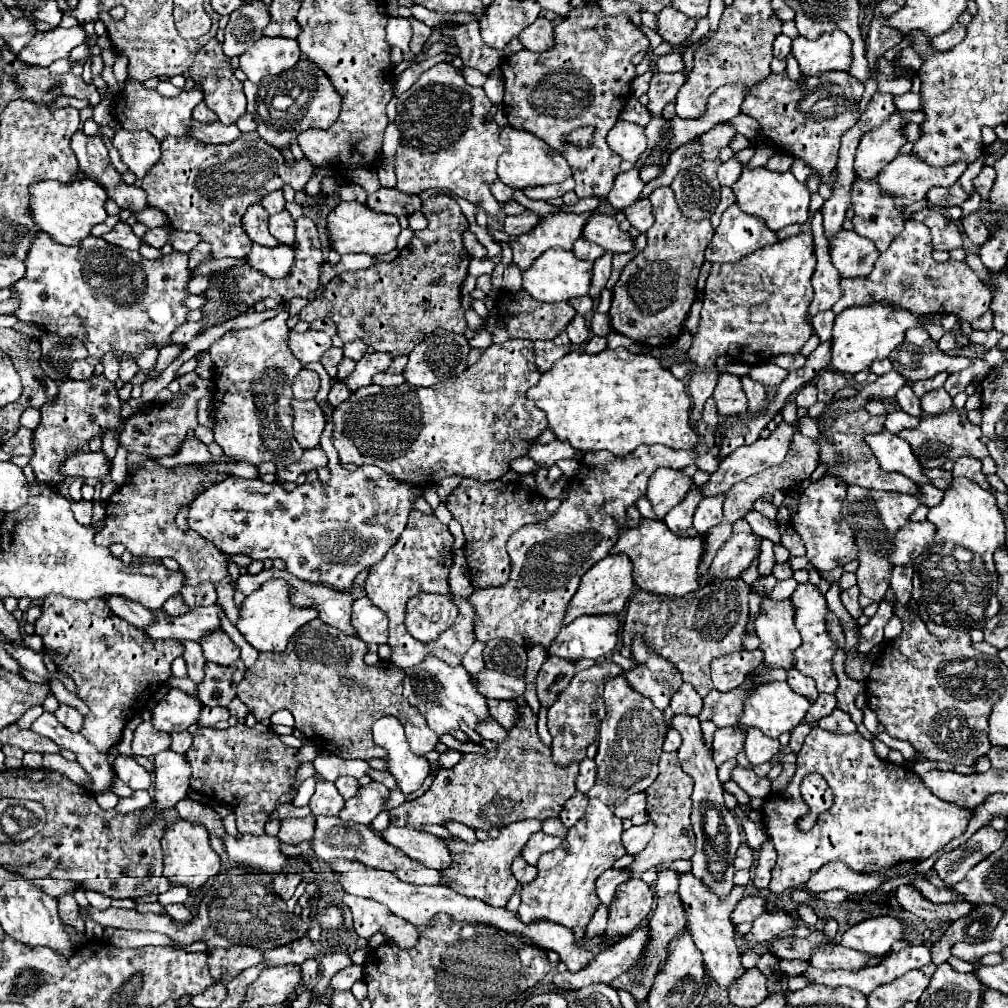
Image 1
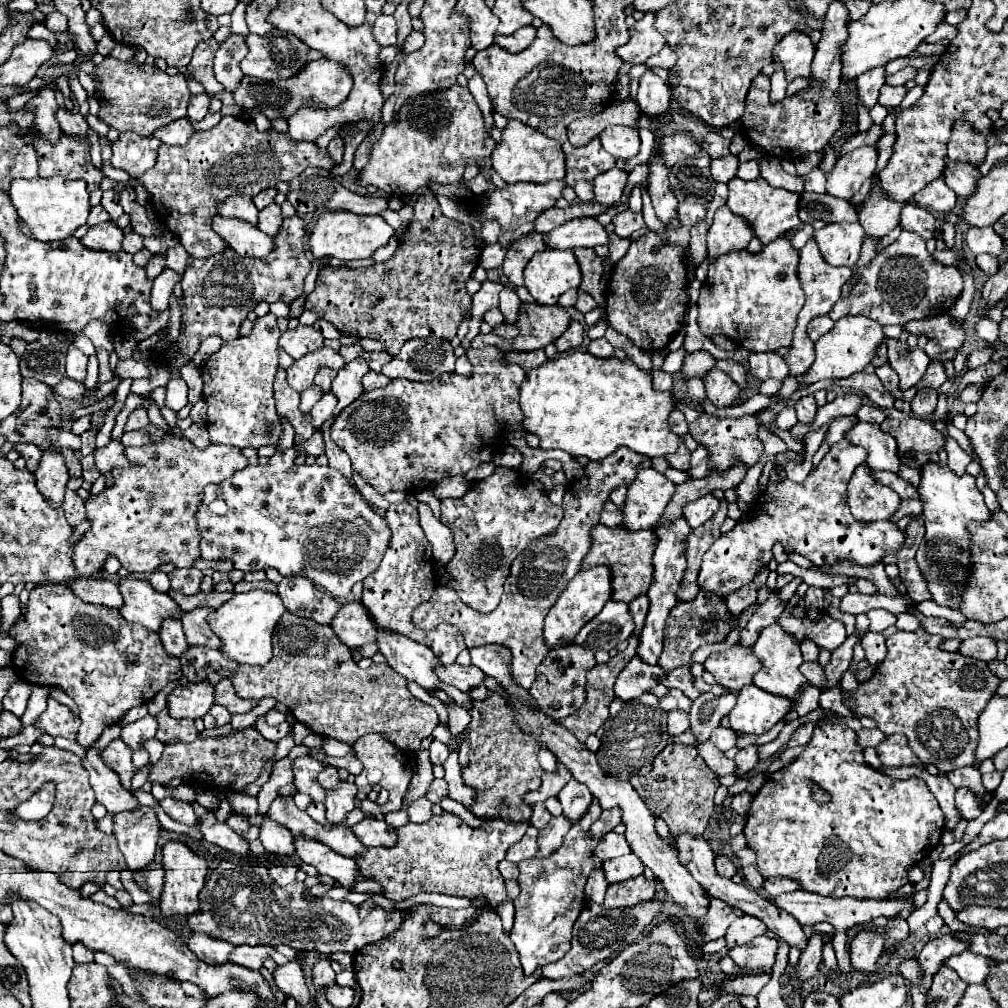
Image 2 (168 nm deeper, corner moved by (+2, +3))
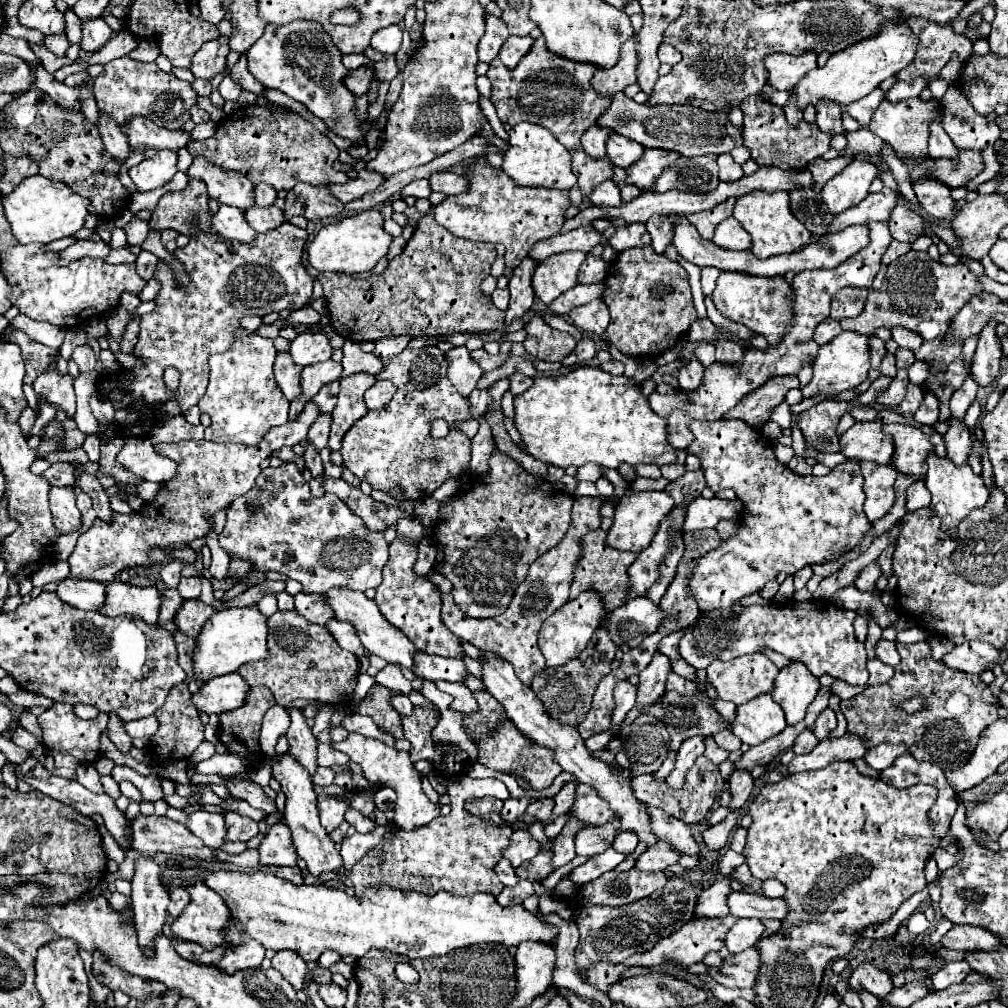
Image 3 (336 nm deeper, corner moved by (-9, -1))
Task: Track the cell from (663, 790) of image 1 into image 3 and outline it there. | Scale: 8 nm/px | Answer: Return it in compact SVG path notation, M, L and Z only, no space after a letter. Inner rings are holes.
M701 755L701 757L697 757L695 765L689 769L687 781L685 781L685 785L681 789L671 789L671 787L667 787L665 781L653 781L651 775L639 775L639 777L635 777L631 781L631 785L633 785L635 797L639 801L645 801L645 805L659 807L665 813L669 813L673 817L679 817L681 821L693 825L693 823L701 823L707 817L707 813L711 811L711 807L717 801L719 793L723 791L725 779L721 777L719 767L715 763L711 763L707 757Z

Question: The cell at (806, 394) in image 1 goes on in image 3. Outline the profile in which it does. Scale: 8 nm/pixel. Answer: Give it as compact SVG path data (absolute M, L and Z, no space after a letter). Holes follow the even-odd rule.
M827 399L803 411L799 417L799 429L803 431L807 447L813 447L819 453L839 451L837 423L847 411L847 407L847 401Z

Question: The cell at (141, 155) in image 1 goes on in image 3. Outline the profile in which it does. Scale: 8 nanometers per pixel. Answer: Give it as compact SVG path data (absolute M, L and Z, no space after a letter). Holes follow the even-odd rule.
M159 151L155 157L149 157L135 165L129 171L129 177L137 185L139 191L151 191L163 187L177 173L177 153Z

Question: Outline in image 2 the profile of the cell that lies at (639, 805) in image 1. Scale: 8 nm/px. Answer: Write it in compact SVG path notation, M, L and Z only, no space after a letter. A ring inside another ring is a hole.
M606 809L602 811L600 819L592 825L590 829L590 835L606 835L608 831L612 831L622 819L622 809Z

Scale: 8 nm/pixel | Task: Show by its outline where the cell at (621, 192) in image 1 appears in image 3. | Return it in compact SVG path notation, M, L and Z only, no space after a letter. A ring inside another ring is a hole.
M609 179L603 181L601 185L597 185L597 189L593 189L593 193L589 195L591 205L597 207L619 207L621 205L621 197L619 197L619 187Z

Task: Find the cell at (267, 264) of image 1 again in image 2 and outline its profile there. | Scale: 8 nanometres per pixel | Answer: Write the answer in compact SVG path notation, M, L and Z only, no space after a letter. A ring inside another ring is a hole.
M214 217L214 231L238 253L254 259L268 257L274 249L274 239L266 233L258 231L254 225L240 221L240 219L228 219L228 217Z

